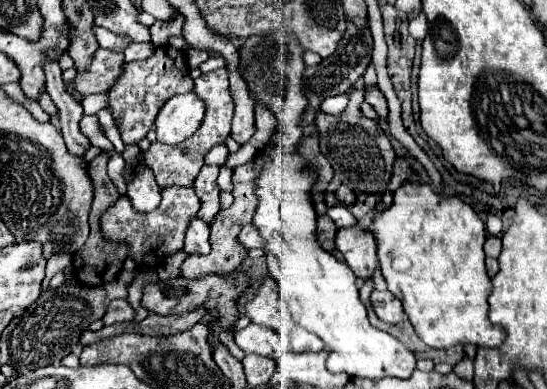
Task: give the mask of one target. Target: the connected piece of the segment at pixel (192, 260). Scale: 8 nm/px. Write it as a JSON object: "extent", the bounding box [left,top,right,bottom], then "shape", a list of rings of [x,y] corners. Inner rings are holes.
{"extent":[179,147,271,279],"shape":[[[271,147],[263,149],[249,163],[239,165],[233,171],[233,185],[235,185],[233,197],[235,197],[235,201],[229,209],[219,211],[215,215],[215,223],[211,223],[211,251],[207,255],[189,255],[181,265],[181,273],[179,273],[181,277],[199,279],[199,277],[207,277],[207,275],[231,275],[239,267],[239,263],[247,255],[247,249],[243,249],[243,245],[237,241],[237,235],[239,235],[241,227],[245,223],[251,223],[251,219],[253,219],[253,213],[255,213],[255,207],[257,207],[253,179],[255,179],[255,175],[259,175],[259,171],[267,163],[267,159],[271,159]]]}

